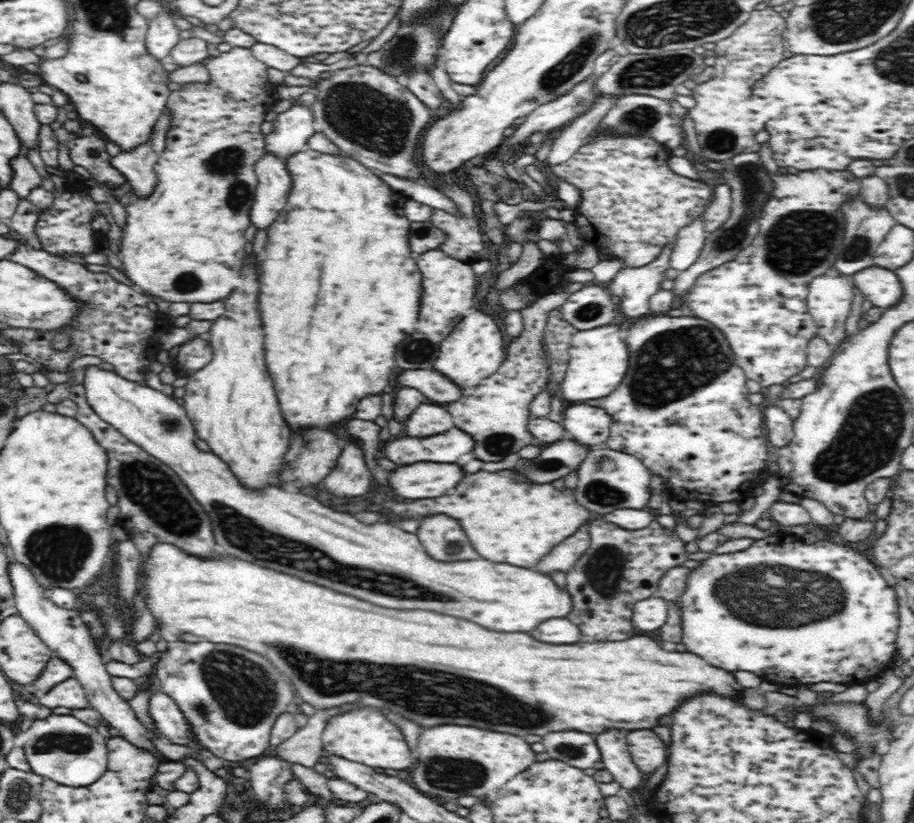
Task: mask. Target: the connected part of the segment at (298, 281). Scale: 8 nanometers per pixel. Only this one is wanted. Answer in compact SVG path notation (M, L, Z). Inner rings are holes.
M312 148L303 149L291 154L287 159L288 174L292 174L292 194L288 194L288 206L284 212L268 230L268 244L262 260L262 274L260 274L260 314L264 322L264 332L266 332L266 360L268 360L268 370L272 378L276 380L276 392L280 398L282 414L290 416L286 422L292 428L300 426L330 426L328 422L344 418L354 414L356 404L370 394L380 394L386 390L390 384L390 378L394 376L396 368L396 348L402 342L402 338L410 336L416 328L416 320L420 314L420 268L416 266L416 260L412 258L410 252L410 222L404 216L404 210L390 210L390 208L402 208L406 201L402 200L402 193L392 190L392 186L382 180L382 177L374 169L368 170L366 166L360 166L360 161L350 158L345 153L326 153L314 150ZM304 302L316 302L318 306L298 306Z

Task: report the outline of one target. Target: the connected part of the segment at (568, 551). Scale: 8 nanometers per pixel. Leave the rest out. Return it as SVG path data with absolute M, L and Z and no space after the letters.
M576 532L574 536L570 536L570 540L564 540L562 544L558 544L548 556L543 556L534 569L545 575L554 574L554 572L566 574L574 568L574 564L580 560L588 546L590 546L588 534Z

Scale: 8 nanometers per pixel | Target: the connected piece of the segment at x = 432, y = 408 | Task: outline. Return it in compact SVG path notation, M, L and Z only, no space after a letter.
M422 404L406 422L406 432L414 438L426 438L432 434L442 434L444 430L454 428L452 414L446 408L436 404Z

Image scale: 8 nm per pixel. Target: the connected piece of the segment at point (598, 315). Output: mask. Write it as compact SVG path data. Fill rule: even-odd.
M600 285L585 286L572 293L560 309L566 322L582 331L618 321L616 299L612 291Z

